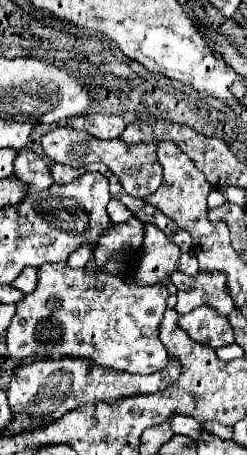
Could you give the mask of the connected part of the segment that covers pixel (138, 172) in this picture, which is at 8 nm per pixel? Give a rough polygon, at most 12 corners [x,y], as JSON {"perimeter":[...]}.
{"perimeter":[[72,128],[42,136],[52,162],[106,164],[126,194],[162,182],[156,144],[100,140]]}

